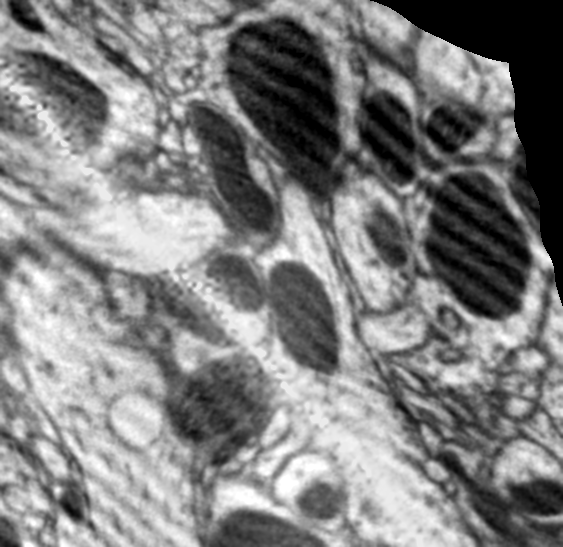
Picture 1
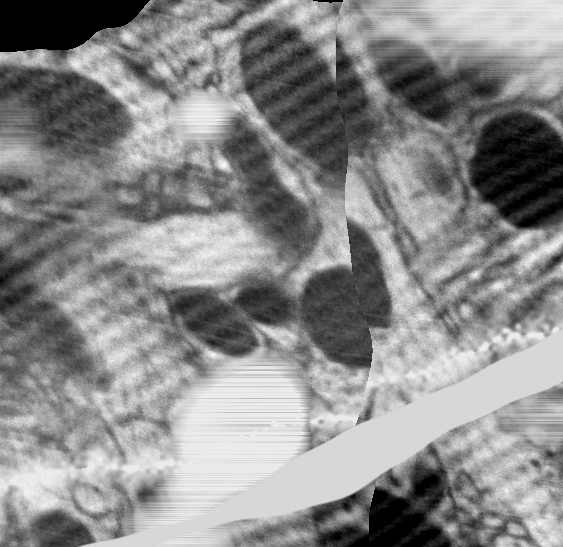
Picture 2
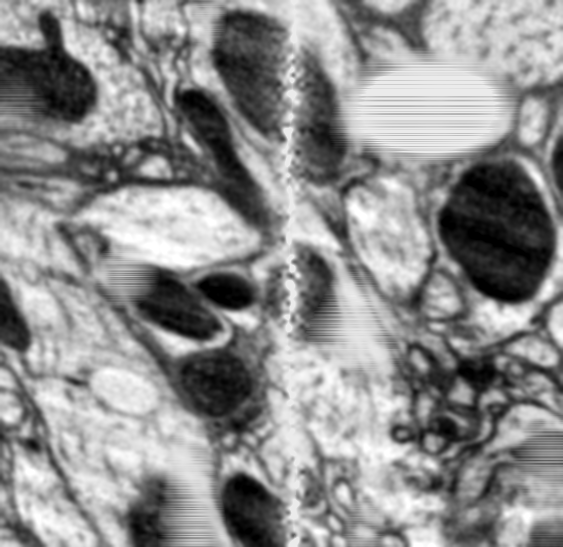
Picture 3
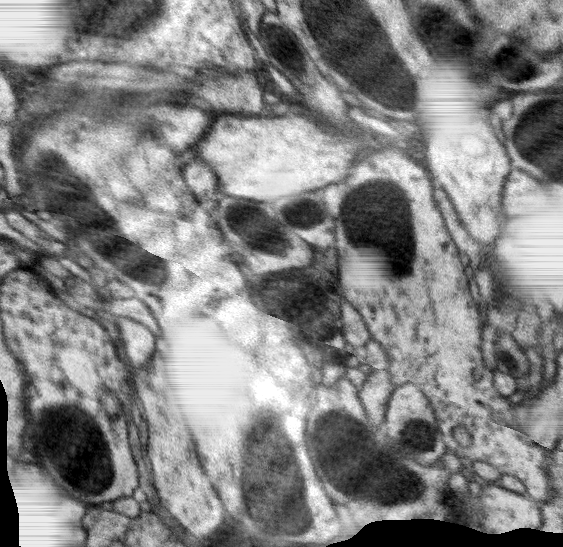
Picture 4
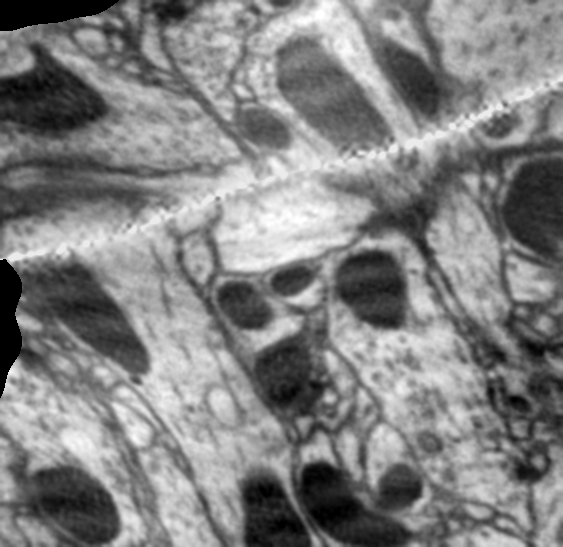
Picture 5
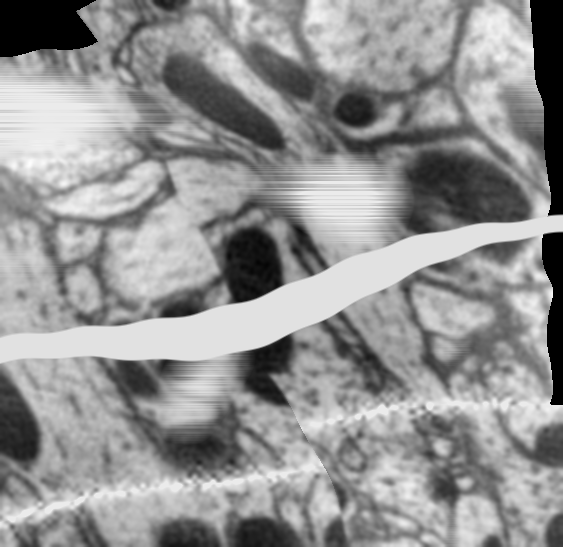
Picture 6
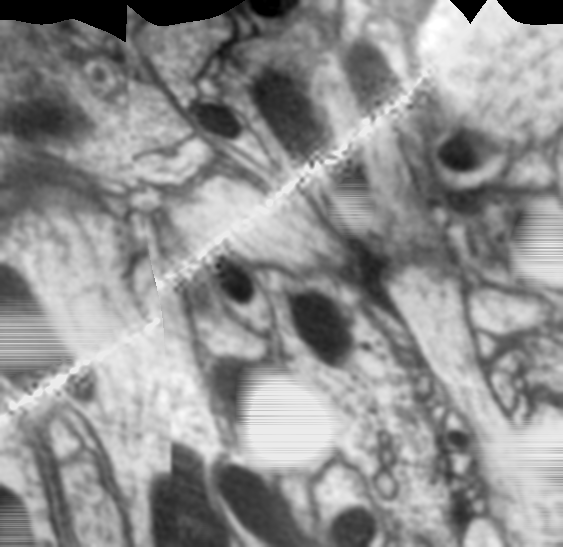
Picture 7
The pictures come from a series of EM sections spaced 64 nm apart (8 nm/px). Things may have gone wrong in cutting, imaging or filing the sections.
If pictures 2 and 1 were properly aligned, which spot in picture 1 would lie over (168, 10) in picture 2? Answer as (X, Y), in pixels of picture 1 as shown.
(151, 1)

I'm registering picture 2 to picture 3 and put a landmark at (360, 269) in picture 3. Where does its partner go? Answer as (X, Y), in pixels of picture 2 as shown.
(404, 238)

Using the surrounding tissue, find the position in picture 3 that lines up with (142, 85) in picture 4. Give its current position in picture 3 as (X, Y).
(57, 157)

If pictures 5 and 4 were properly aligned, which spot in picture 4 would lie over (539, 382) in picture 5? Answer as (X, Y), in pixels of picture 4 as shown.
(524, 334)

